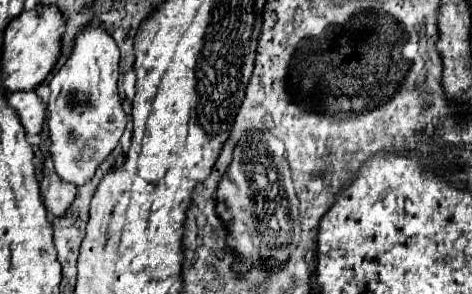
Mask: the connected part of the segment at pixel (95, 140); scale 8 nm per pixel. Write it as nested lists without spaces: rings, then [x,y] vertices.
[[[83,25],[65,65],[49,81],[49,131],[55,171],[63,181],[81,185],[115,149],[125,131],[125,113],[117,93],[119,49],[103,25]]]

